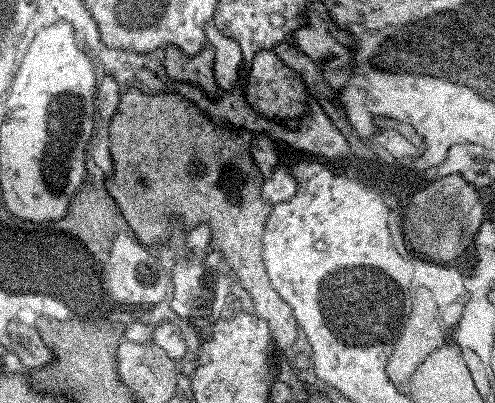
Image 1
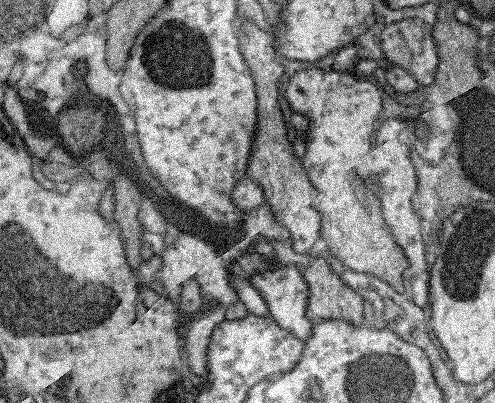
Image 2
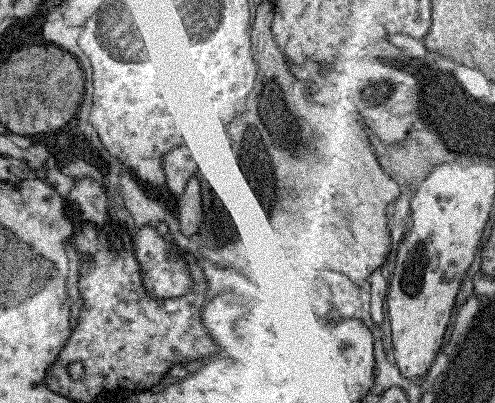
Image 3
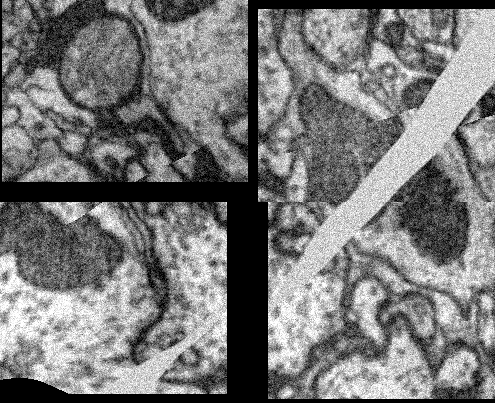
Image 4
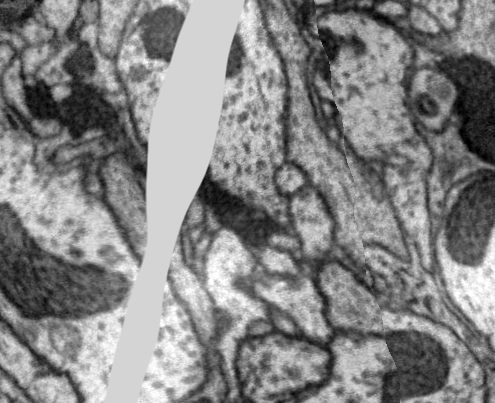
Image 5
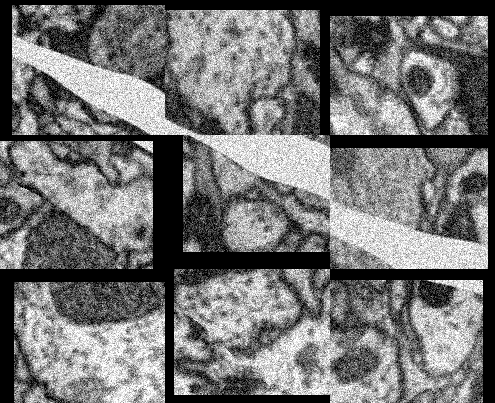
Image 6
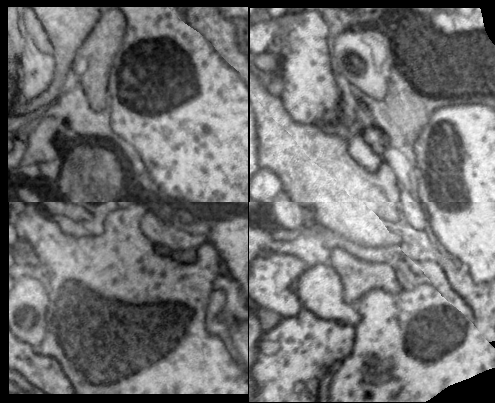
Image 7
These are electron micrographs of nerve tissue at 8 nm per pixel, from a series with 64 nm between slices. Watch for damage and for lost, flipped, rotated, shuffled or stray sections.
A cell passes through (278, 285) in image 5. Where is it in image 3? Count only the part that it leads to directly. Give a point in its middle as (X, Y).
(219, 316)

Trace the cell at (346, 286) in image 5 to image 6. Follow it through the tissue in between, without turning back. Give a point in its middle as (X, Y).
(335, 298)

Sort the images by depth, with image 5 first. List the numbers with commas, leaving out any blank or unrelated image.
5, 2, 7, 1, 6, 3, 4

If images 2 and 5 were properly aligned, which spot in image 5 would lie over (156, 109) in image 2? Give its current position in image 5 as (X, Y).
(145, 87)

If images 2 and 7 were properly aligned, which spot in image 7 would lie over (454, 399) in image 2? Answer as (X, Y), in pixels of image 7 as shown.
(483, 297)

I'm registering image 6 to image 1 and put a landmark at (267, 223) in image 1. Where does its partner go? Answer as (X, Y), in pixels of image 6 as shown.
(285, 78)

